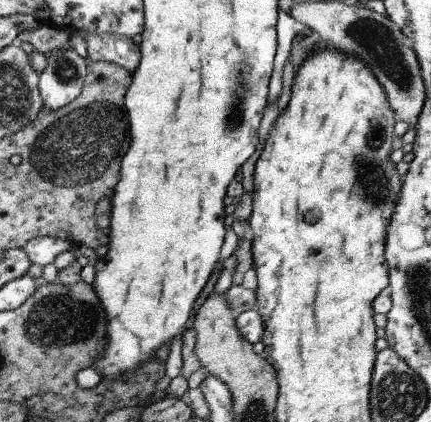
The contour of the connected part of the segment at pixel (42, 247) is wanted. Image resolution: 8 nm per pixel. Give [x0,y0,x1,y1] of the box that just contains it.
[23,237,78,267]

